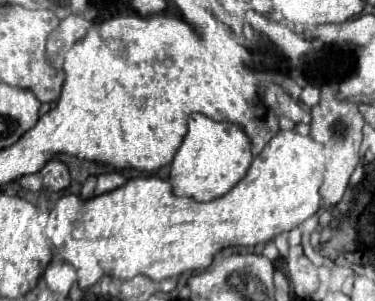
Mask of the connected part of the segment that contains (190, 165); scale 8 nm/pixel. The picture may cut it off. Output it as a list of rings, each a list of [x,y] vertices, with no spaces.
[[[190,114],[188,132],[170,164],[170,186],[174,196],[186,196],[196,202],[210,202],[224,196],[240,178],[244,178],[252,162],[250,144],[242,128],[230,122],[214,122],[204,114]]]

